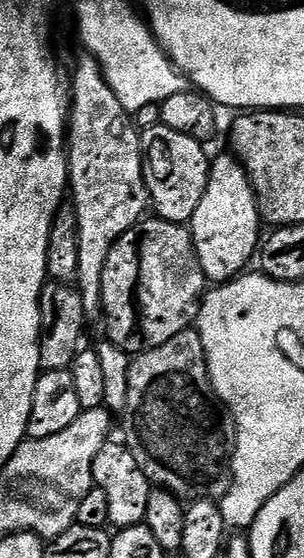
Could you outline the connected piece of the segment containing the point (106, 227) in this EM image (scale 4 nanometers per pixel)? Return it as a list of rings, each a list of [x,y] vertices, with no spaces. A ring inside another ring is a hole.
[[[88,52],[82,53],[82,58],[73,66],[73,74],[71,70],[68,193],[79,220],[79,272],[75,285],[83,296],[83,312],[89,324],[100,323],[103,318],[103,268],[115,240],[142,221],[151,206],[143,176],[141,130],[133,122],[136,122],[134,115],[119,104],[99,63]]]

